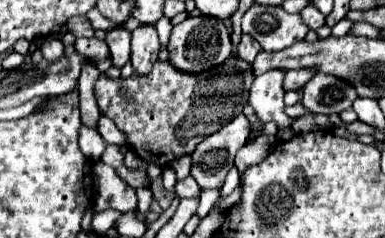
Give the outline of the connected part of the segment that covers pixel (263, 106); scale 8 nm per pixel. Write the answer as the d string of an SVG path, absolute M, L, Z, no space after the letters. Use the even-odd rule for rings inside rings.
M273 69L255 77L251 91L249 91L249 105L255 109L261 123L253 125L251 131L259 129L267 121L275 121L279 131L293 129L295 119L285 113L283 81L285 81L285 71L281 69Z

